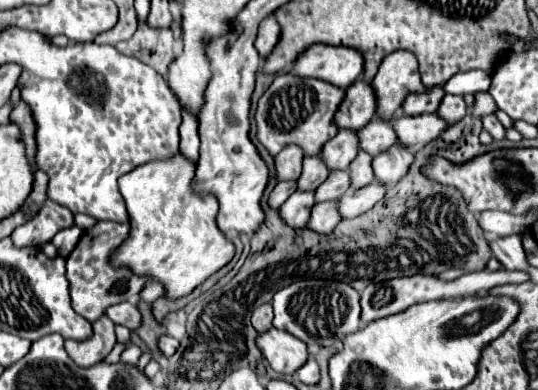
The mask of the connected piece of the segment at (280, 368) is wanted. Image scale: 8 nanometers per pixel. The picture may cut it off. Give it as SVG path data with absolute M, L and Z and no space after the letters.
M270 328L258 336L258 348L278 374L294 374L308 358L306 344L286 330Z

